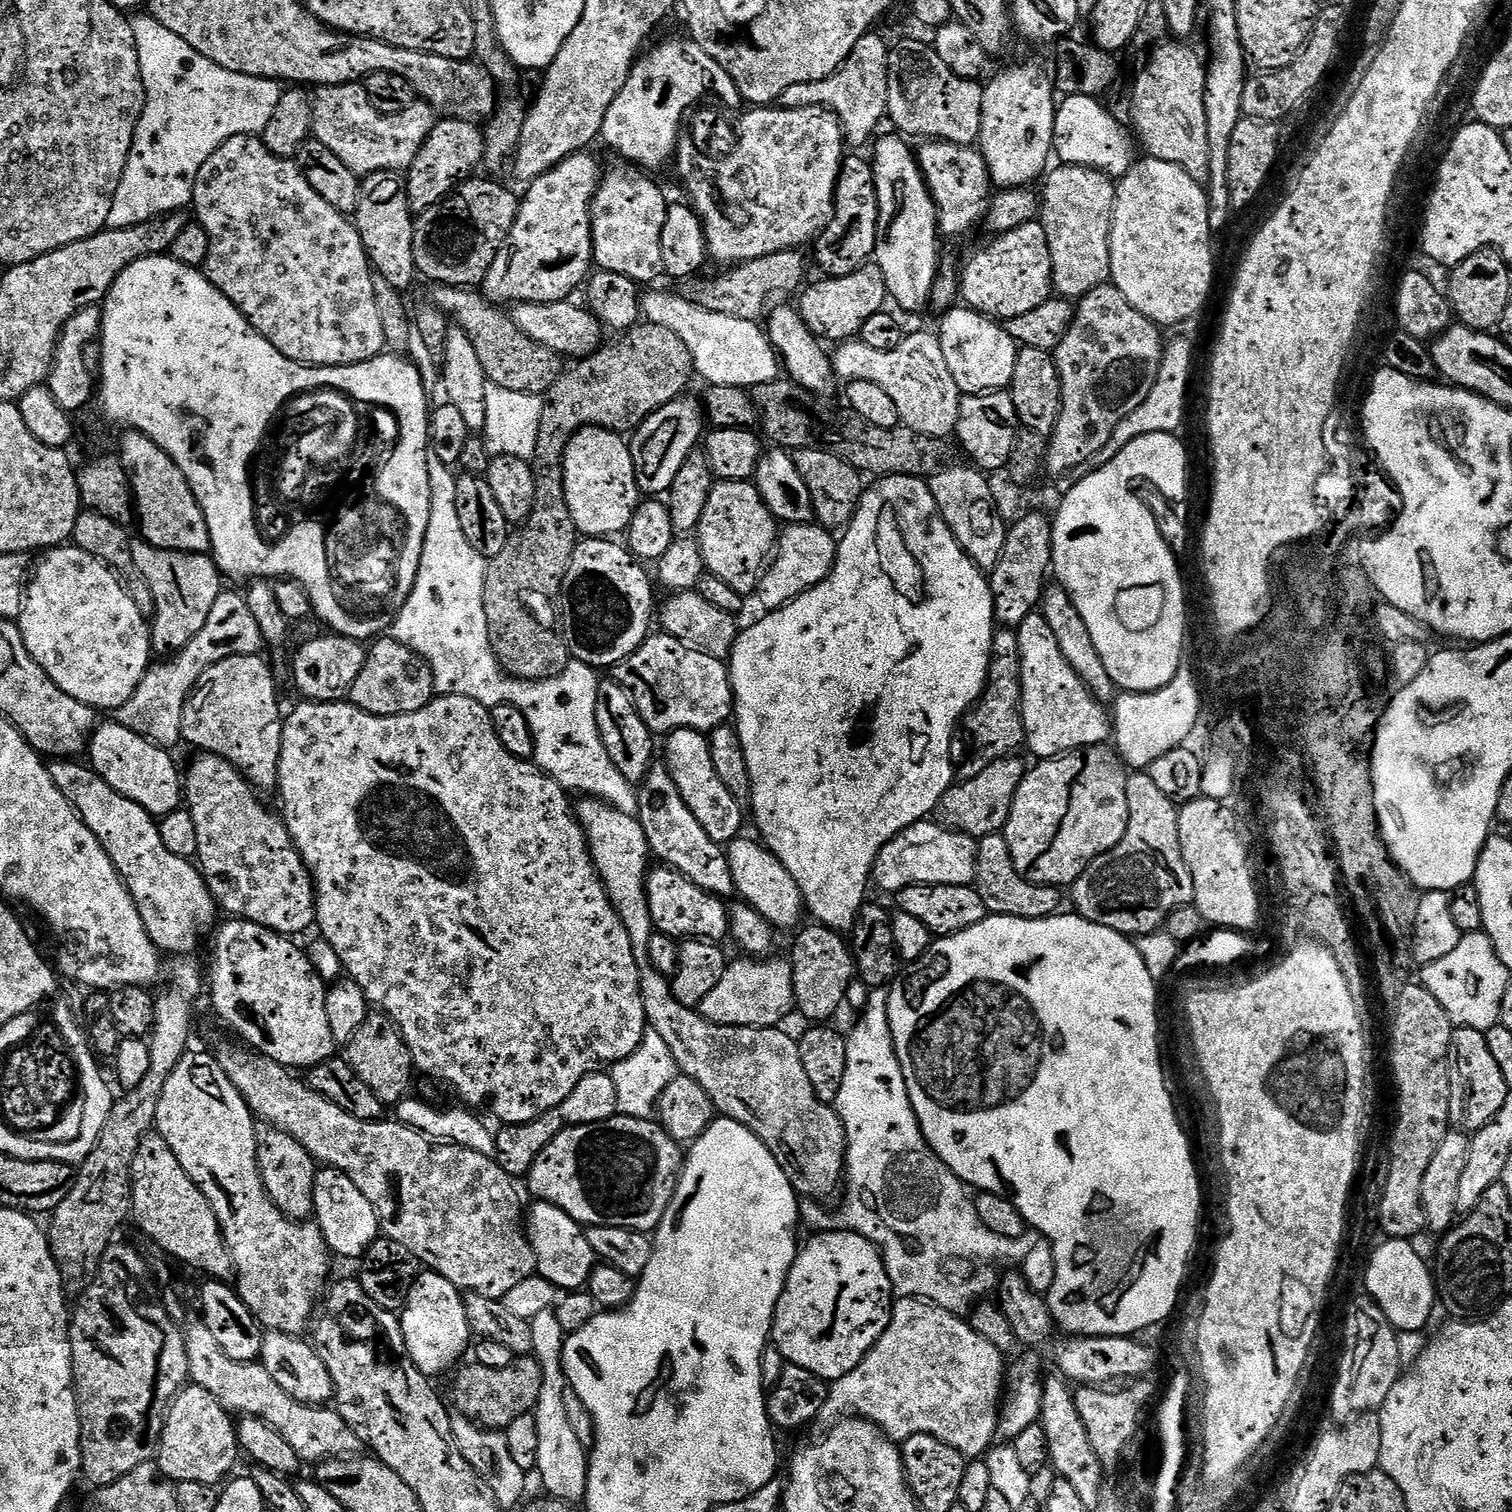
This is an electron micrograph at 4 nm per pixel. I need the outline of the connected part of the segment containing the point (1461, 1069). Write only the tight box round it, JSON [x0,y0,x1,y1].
[1448,1027,1510,1134]

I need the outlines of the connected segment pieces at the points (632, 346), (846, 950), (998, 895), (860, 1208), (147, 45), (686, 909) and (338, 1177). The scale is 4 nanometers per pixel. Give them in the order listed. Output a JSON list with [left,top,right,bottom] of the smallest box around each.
[[484,322,694,680],[790,926,854,1022],[976,835,1061,920],[834,988,1028,1314],[108,14,282,228],[644,866,730,942],[312,1166,381,1257]]

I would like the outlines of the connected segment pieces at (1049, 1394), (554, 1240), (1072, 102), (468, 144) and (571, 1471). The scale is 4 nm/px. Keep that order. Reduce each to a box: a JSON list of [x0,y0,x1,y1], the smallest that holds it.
[[1038,1379,1102,1510],[526,1201,598,1294],[1052,96,1138,178],[406,119,484,214],[528,1308,589,1505]]

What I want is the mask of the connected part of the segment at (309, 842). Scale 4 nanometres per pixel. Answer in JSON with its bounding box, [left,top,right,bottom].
[276,695,646,1125]

